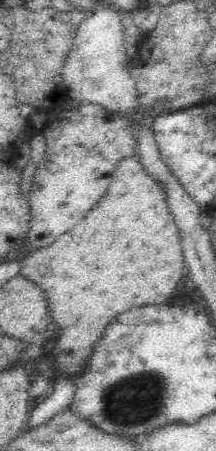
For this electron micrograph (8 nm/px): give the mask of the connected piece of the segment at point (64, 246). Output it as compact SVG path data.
M136 156L126 157L116 165L108 191L100 197L98 205L94 205L82 223L63 233L52 245L32 251L20 262L20 275L42 287L48 295L50 317L60 327L60 337L52 349L56 363L53 368L70 375L70 378L84 369L86 359L92 353L92 345L102 337L106 325L118 313L146 303L168 302L174 296L180 277L183 277L182 269L186 271L180 235L168 209L165 189L146 172L146 167L140 164Z

